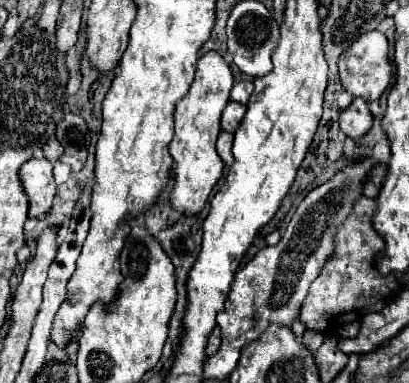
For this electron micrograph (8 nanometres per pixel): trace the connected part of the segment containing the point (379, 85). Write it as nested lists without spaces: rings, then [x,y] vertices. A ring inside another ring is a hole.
[[[379,30],[367,32],[359,40],[355,40],[355,44],[351,44],[351,48],[343,52],[343,56],[339,56],[339,76],[343,88],[349,94],[361,96],[367,102],[379,100],[383,96],[383,92],[391,84],[391,74],[393,74],[393,66],[389,62],[389,42],[387,36]]]

